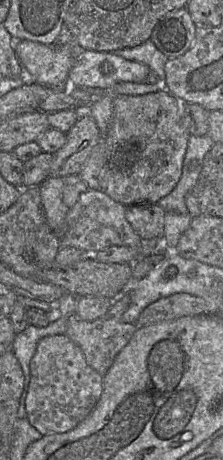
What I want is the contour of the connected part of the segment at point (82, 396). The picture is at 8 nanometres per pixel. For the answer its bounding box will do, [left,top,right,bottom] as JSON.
[26,334,103,436]

